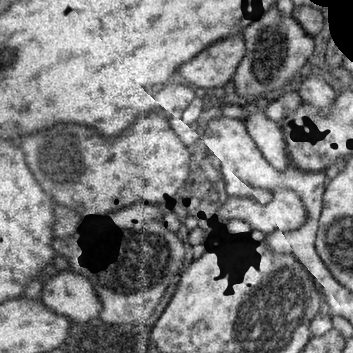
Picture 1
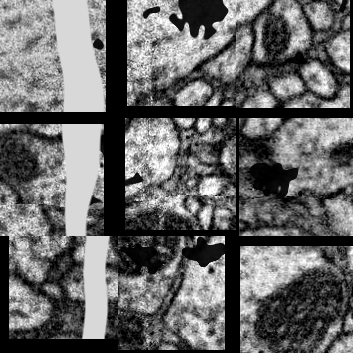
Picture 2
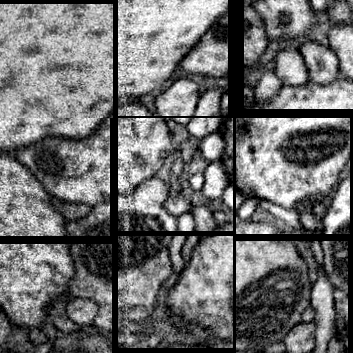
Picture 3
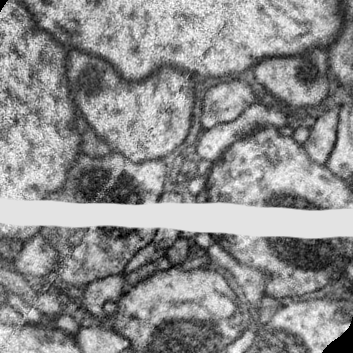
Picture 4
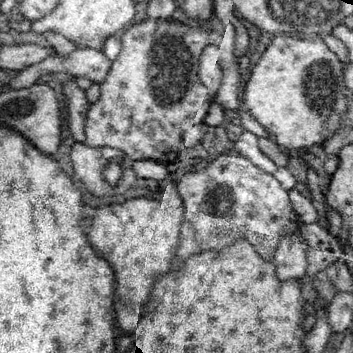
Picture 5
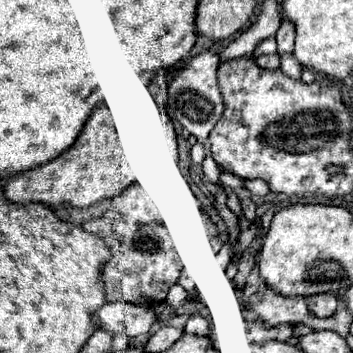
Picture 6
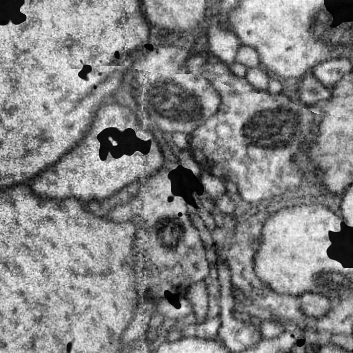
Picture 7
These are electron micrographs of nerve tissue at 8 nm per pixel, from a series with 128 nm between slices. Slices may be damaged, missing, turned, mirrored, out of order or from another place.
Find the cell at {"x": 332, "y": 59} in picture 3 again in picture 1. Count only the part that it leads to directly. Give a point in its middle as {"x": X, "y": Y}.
{"x": 315, "y": 91}

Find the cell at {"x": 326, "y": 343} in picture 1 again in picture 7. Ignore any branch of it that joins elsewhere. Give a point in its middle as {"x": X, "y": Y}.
{"x": 313, "y": 306}

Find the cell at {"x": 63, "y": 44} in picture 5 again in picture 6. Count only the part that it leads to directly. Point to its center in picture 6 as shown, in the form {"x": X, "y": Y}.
{"x": 286, "y": 36}

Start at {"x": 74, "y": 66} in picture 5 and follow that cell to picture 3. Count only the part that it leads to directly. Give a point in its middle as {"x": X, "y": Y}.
{"x": 291, "y": 69}

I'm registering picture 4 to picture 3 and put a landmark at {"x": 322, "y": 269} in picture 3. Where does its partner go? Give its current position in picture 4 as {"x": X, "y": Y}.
{"x": 240, "y": 347}

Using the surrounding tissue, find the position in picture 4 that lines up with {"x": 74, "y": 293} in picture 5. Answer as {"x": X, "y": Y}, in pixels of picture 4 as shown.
{"x": 117, "y": 28}

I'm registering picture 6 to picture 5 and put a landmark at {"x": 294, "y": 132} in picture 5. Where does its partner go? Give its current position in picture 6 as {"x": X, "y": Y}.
{"x": 259, "y": 270}

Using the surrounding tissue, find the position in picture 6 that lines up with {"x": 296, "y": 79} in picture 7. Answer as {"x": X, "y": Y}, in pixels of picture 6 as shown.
{"x": 326, "y": 75}

